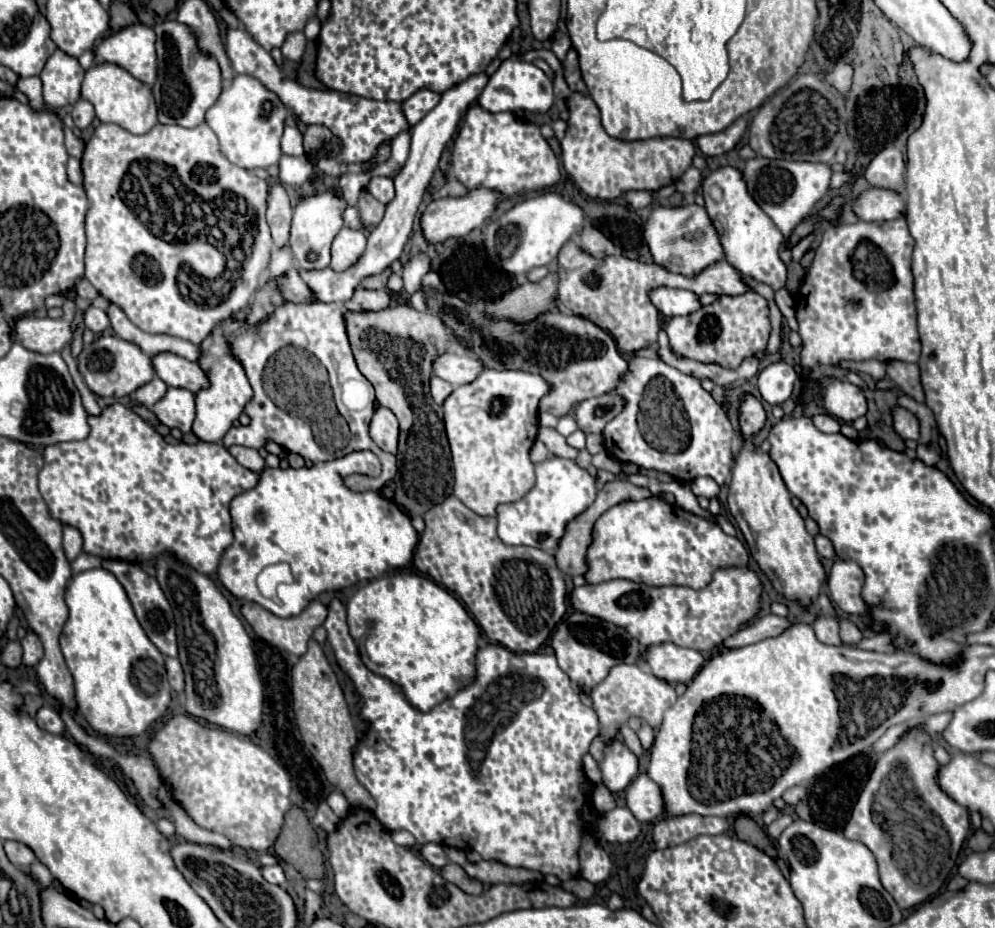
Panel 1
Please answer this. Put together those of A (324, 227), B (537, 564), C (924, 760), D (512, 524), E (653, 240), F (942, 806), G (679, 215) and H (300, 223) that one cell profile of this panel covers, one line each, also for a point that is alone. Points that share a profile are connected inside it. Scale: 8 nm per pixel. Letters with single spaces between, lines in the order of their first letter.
A H
B
C F
D
E G

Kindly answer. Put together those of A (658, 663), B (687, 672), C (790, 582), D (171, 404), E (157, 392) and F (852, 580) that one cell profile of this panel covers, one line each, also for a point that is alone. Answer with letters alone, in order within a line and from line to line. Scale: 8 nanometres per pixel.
A B
C
D
E
F

